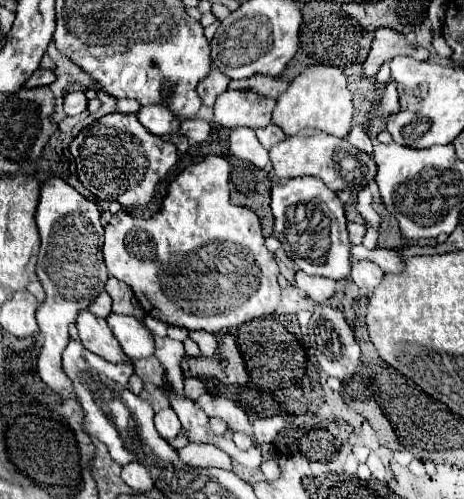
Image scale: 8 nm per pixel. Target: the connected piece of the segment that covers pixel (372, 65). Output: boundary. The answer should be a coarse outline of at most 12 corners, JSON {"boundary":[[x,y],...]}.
{"boundary":[[376,29],[372,49],[362,65],[374,77],[396,55],[416,57],[402,33]]}

